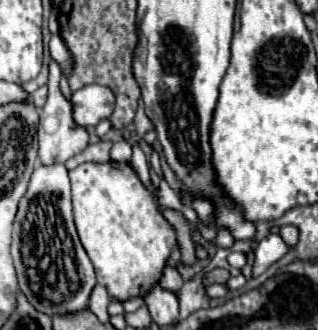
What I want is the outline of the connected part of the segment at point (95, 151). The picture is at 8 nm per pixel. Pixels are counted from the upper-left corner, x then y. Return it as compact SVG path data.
M96 143L96 145L88 145L82 153L74 155L72 159L66 161L66 169L74 169L78 165L78 161L108 161L108 147L112 143Z

